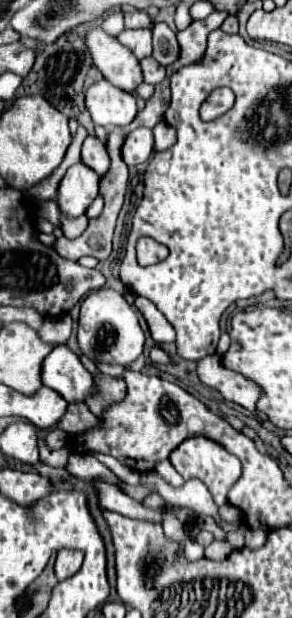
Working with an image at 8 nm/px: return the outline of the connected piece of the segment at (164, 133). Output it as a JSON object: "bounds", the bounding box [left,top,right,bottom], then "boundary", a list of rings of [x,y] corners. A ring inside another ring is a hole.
{"bounds":[153,120,177,152],"boundary":[[[162,120],[153,128],[154,150],[156,152],[166,150],[175,144],[177,140],[176,130]]]}

